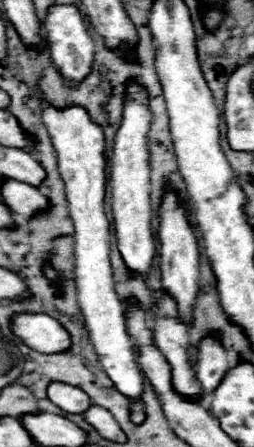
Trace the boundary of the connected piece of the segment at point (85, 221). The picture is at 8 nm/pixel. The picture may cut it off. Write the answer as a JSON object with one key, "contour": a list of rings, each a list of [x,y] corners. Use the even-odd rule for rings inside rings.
{"contour":[[[42,105],[44,125],[52,137],[54,149],[58,153],[60,175],[66,185],[66,199],[70,205],[70,217],[76,227],[76,289],[78,289],[78,305],[86,319],[86,327],[96,349],[102,371],[112,379],[114,387],[128,397],[130,401],[130,421],[134,425],[142,425],[146,421],[142,393],[144,393],[144,375],[134,361],[134,345],[126,331],[126,315],[124,305],[120,303],[114,277],[110,267],[110,223],[104,215],[104,133],[102,127],[96,125],[86,109],[68,107],[56,109],[52,105]]]}

